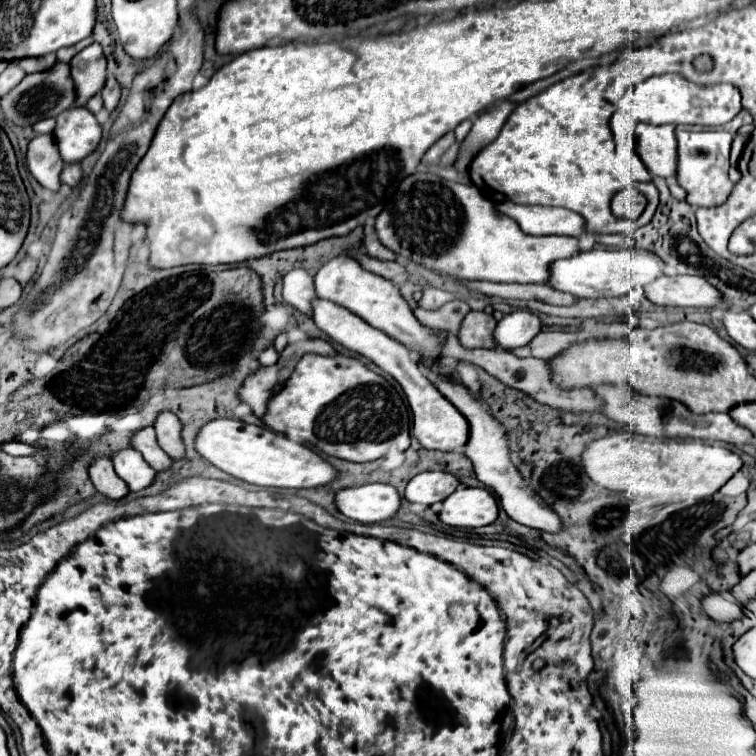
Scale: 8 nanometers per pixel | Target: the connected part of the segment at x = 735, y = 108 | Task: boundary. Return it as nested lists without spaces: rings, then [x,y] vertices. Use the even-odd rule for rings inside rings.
[[[668,73],[668,75],[656,75],[642,83],[638,83],[632,89],[634,103],[638,111],[638,123],[650,123],[650,125],[666,125],[666,123],[684,123],[684,125],[724,125],[736,113],[742,109],[740,105],[740,93],[732,85],[712,85],[712,87],[700,87],[690,81],[686,81],[682,75]]]

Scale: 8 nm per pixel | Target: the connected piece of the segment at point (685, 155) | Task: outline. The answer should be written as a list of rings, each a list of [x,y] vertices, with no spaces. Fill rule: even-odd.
[[[702,131],[702,133],[678,133],[678,175],[676,181],[688,193],[688,203],[696,207],[722,205],[734,187],[728,179],[728,155],[732,145],[732,133],[728,131]]]

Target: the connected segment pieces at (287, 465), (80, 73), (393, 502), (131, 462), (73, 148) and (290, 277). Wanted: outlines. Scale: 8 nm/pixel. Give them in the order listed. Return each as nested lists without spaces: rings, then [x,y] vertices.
[[[214,419],[206,423],[196,437],[196,451],[232,477],[260,487],[310,489],[322,487],[338,475],[336,467],[328,459],[304,443],[274,433],[264,425],[250,425],[234,419]]]
[[[92,43],[86,49],[82,49],[72,61],[70,67],[76,69],[76,73],[72,73],[74,83],[76,83],[76,105],[86,105],[86,101],[96,95],[104,81],[106,81],[106,57],[100,49],[100,45]]]
[[[368,483],[338,491],[336,507],[358,523],[382,523],[400,509],[398,491],[386,483]]]
[[[124,449],[112,455],[116,473],[126,481],[130,491],[142,491],[154,483],[156,471],[136,453],[136,449]]]
[[[70,107],[56,117],[54,135],[64,163],[80,163],[98,147],[102,129],[92,111],[86,107]]]
[[[292,269],[282,277],[282,297],[298,311],[312,315],[310,301],[316,297],[312,277],[304,269]]]

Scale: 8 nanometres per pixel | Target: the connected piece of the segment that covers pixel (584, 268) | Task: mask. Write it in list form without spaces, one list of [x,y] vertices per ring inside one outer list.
[[[592,249],[592,251],[582,251],[580,255],[570,259],[554,261],[550,271],[552,271],[552,277],[548,285],[560,291],[568,291],[576,297],[580,295],[584,295],[582,299],[586,299],[586,295],[588,297],[620,297],[610,293],[628,295],[632,289],[642,289],[644,285],[660,277],[662,261],[652,251],[646,251],[646,249]]]

